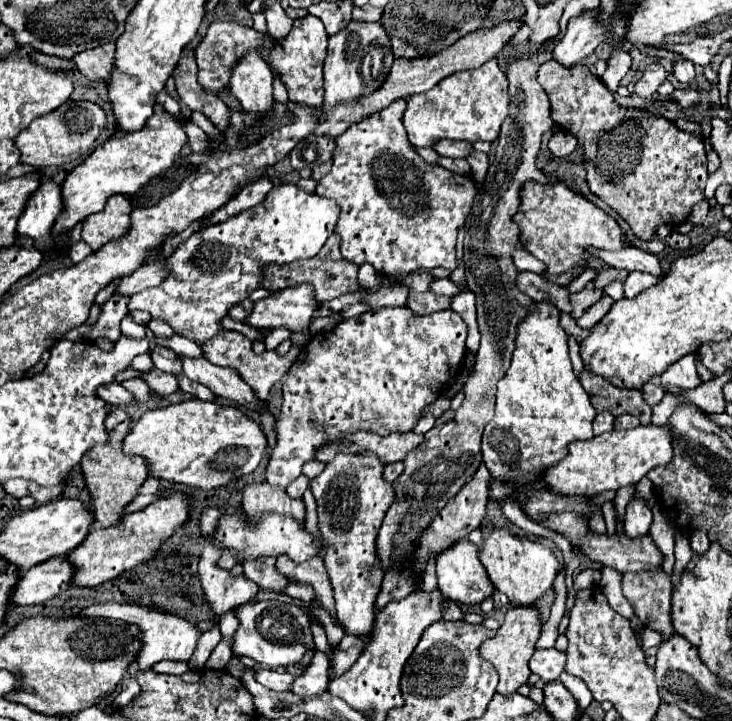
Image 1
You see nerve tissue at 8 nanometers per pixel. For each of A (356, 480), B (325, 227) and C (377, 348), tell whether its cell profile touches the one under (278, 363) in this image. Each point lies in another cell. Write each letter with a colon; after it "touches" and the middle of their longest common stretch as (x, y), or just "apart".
A: apart
B: touches (212, 337)
C: touches (291, 366)

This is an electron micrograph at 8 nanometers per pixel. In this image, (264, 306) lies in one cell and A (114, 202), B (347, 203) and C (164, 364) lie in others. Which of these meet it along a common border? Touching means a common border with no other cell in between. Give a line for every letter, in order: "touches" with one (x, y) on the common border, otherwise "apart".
A: apart
B: apart
C: apart

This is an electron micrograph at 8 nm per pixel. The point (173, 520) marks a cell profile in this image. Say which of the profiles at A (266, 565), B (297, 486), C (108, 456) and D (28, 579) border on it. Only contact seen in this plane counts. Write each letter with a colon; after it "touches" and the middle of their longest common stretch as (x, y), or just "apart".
A: apart
B: apart
C: touches (109, 525)
D: touches (73, 569)

